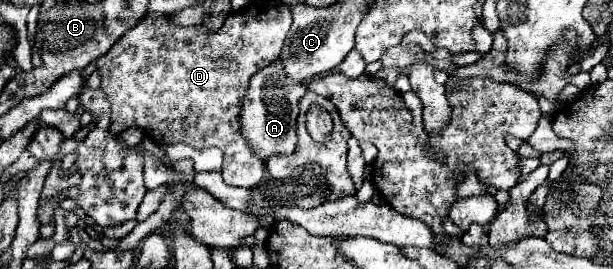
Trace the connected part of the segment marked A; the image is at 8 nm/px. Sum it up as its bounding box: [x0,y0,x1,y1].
[241,58,307,160]

